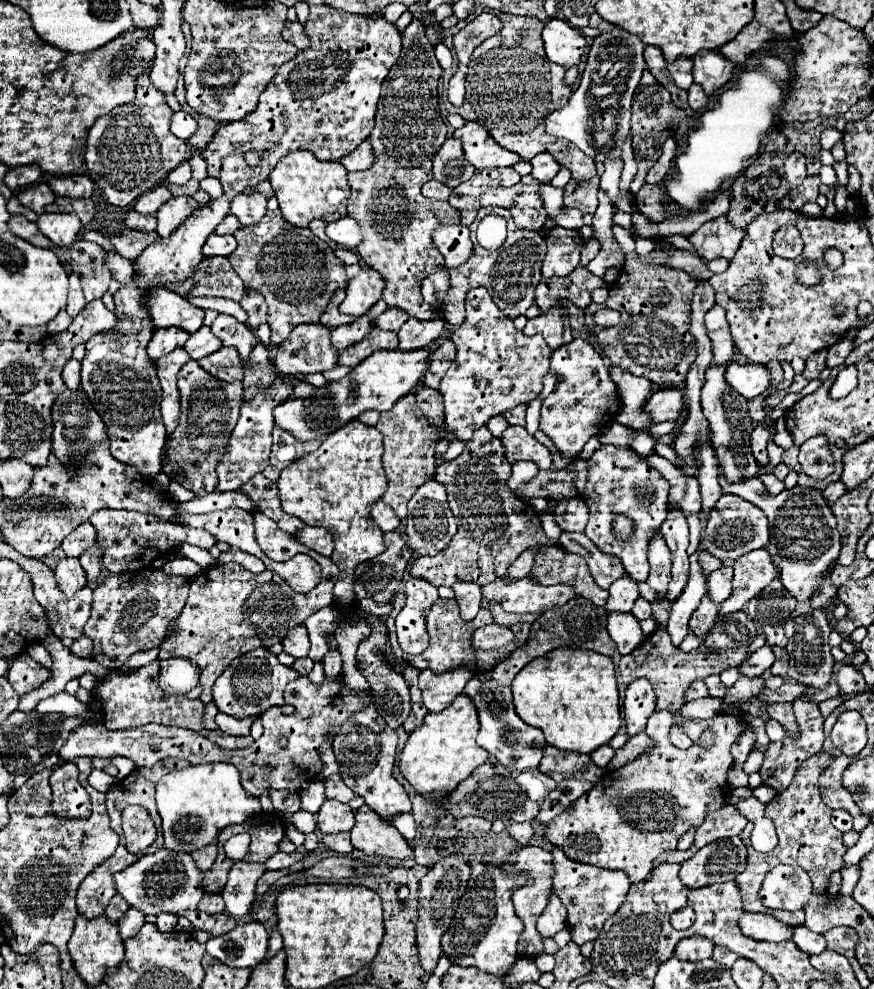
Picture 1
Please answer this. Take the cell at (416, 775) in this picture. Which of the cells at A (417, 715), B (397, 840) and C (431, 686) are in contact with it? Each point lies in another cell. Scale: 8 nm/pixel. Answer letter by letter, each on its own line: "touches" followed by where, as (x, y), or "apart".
A: touches (419, 725)
B: apart
C: touches (446, 706)

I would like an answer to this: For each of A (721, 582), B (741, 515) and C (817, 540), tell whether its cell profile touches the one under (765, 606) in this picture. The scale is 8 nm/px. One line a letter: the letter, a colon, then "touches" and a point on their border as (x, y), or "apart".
A: apart
B: apart
C: touches (787, 591)

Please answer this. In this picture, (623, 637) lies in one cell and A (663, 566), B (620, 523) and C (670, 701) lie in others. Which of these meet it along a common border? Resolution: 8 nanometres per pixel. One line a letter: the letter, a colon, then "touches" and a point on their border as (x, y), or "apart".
A: apart
B: apart
C: touches (633, 650)

